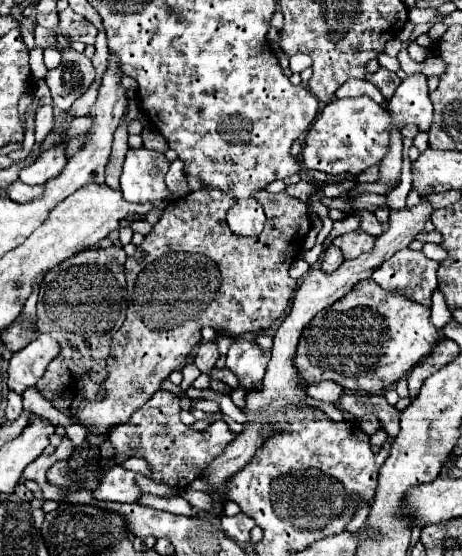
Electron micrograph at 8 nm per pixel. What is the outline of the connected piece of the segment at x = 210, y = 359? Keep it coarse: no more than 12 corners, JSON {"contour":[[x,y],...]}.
{"contour":[[204,341],[194,357],[202,373],[210,373],[218,361],[214,341]]}

